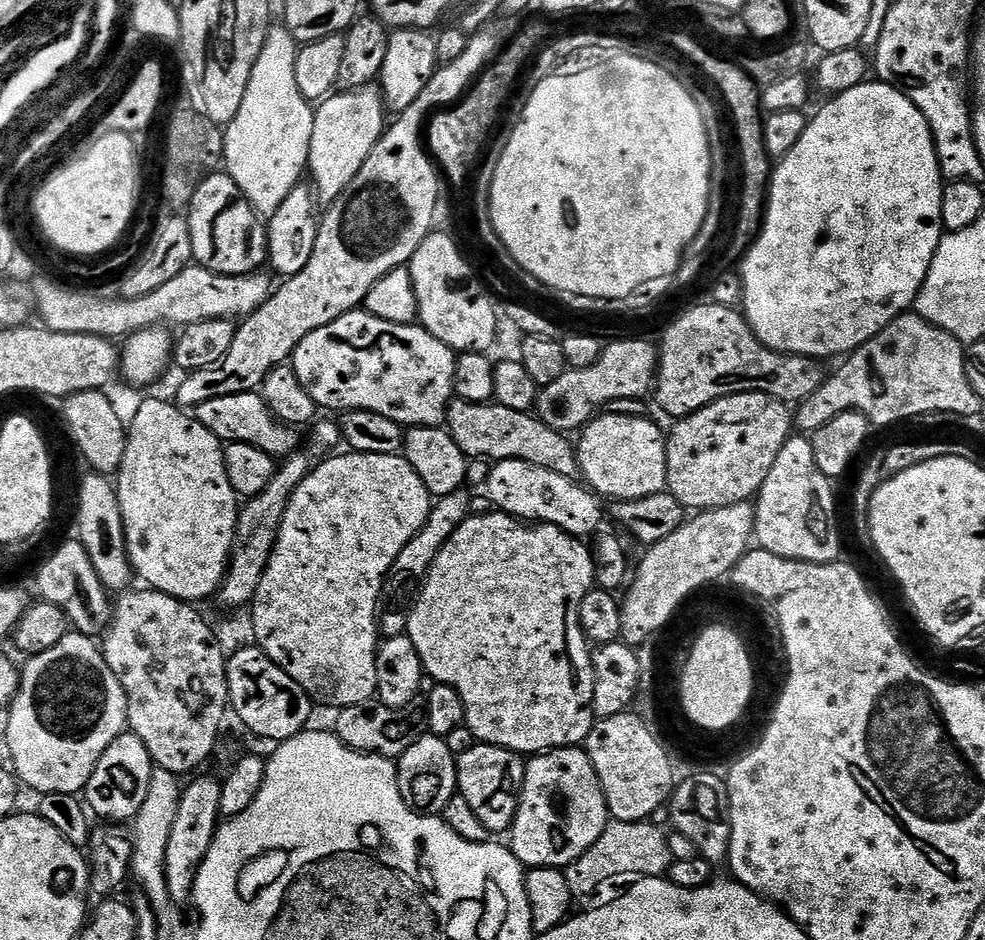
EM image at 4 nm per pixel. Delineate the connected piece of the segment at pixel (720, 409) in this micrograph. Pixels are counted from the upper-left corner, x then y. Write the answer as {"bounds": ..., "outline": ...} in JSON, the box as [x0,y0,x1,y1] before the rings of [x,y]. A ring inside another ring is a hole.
{"bounds":[666,392,794,510],"outline":[[[743,392],[733,396],[723,396],[713,404],[707,404],[694,414],[677,419],[666,436],[668,445],[668,487],[678,502],[688,510],[725,508],[731,504],[751,501],[766,482],[778,450],[794,432],[794,412],[783,400],[761,392]]]}

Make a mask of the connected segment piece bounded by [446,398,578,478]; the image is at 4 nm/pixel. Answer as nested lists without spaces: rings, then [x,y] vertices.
[[[459,398],[448,405],[446,417],[448,433],[458,442],[458,446],[468,455],[469,461],[520,459],[544,467],[556,474],[575,477],[578,472],[576,448],[567,435],[546,426],[532,412],[510,410],[495,402],[475,404]]]

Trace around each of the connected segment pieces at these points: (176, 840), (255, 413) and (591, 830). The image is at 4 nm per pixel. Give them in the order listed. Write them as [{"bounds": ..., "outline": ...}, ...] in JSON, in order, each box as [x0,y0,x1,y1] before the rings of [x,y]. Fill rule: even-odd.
[{"bounds":[166,775,222,906],"outline":[[[197,775],[197,780],[189,779],[181,791],[178,802],[178,814],[174,817],[174,826],[170,829],[170,842],[166,846],[166,886],[170,890],[172,903],[184,906],[193,899],[196,891],[198,870],[210,850],[216,837],[216,830],[222,823],[220,803],[222,802],[221,781],[212,776]]]},{"bounds":[194,391,301,458],"outline":[[[259,391],[210,398],[210,402],[202,402],[202,406],[194,409],[194,415],[202,426],[206,426],[206,430],[210,430],[210,434],[214,434],[225,445],[258,446],[258,450],[273,458],[287,458],[301,447],[300,436],[296,433],[299,431],[276,417]]]},{"bounds":[510,747,608,870],"outline":[[[583,747],[553,748],[527,761],[520,805],[510,829],[510,847],[521,864],[528,868],[563,870],[602,838],[602,830],[606,830],[608,823],[604,791]]]}]

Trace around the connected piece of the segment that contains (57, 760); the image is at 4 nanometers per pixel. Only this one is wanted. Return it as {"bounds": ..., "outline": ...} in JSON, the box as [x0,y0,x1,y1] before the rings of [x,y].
{"bounds":[8,631,128,794],"outline":[[[69,631],[58,646],[46,654],[27,657],[20,673],[20,689],[16,691],[8,715],[8,752],[16,763],[19,783],[33,788],[36,794],[80,794],[85,791],[110,742],[128,728],[128,699],[110,666],[101,645],[93,637]]]}

